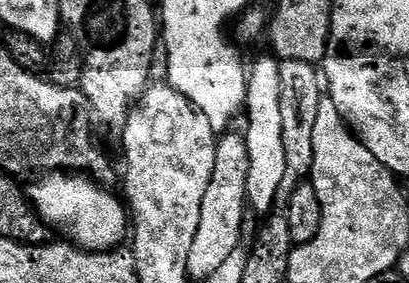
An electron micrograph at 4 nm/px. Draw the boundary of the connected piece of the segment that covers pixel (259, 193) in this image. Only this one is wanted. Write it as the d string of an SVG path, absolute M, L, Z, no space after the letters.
M276 56L261 57L247 69L245 86L245 113L249 115L249 126L243 129L247 147L247 205L260 215L274 212L276 201L281 197L283 171L287 171L287 155L283 151L283 114L279 104L279 67L281 61Z

